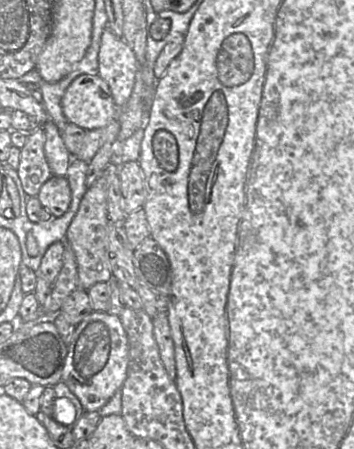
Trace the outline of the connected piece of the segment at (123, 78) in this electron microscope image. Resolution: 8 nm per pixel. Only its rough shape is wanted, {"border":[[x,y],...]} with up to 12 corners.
{"border":[[106,28],[98,75],[118,108],[139,68],[131,45]]}

